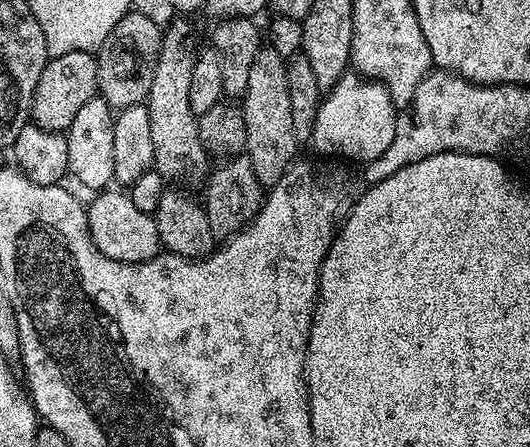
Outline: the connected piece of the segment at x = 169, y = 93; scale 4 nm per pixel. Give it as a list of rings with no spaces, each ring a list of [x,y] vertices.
[[[176,16],[163,29],[163,45],[155,68],[153,87],[145,102],[149,111],[149,128],[153,138],[154,168],[163,176],[164,182],[179,187],[191,187],[206,182],[209,176],[209,154],[199,138],[199,122],[193,107],[189,107],[189,75],[193,75],[195,53],[191,40],[195,33],[186,16]]]

